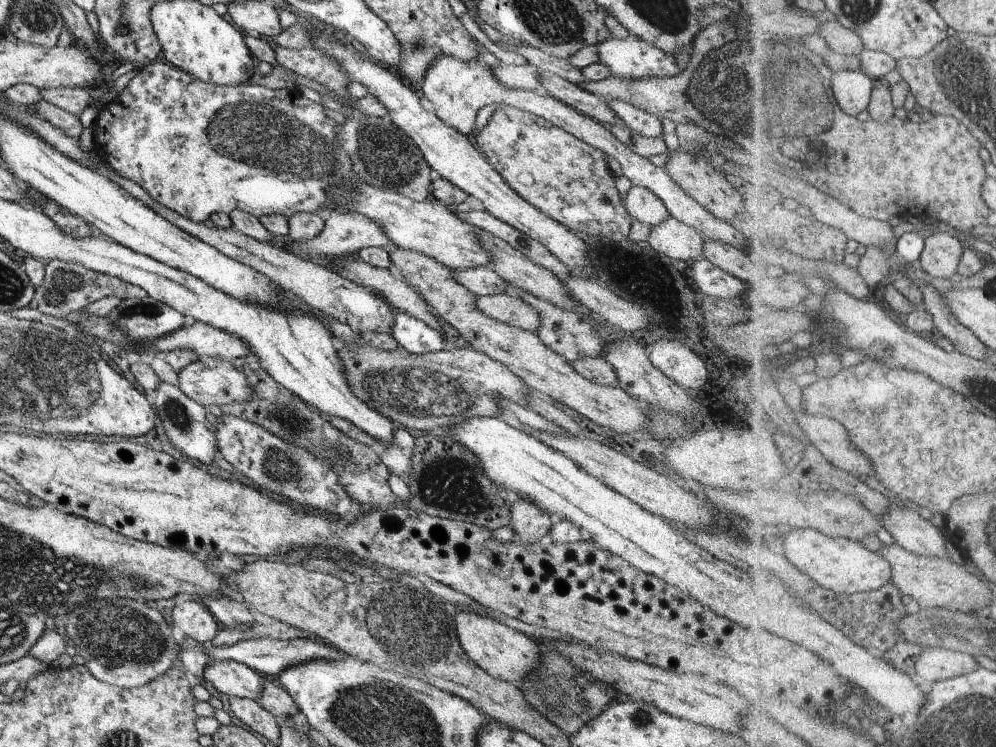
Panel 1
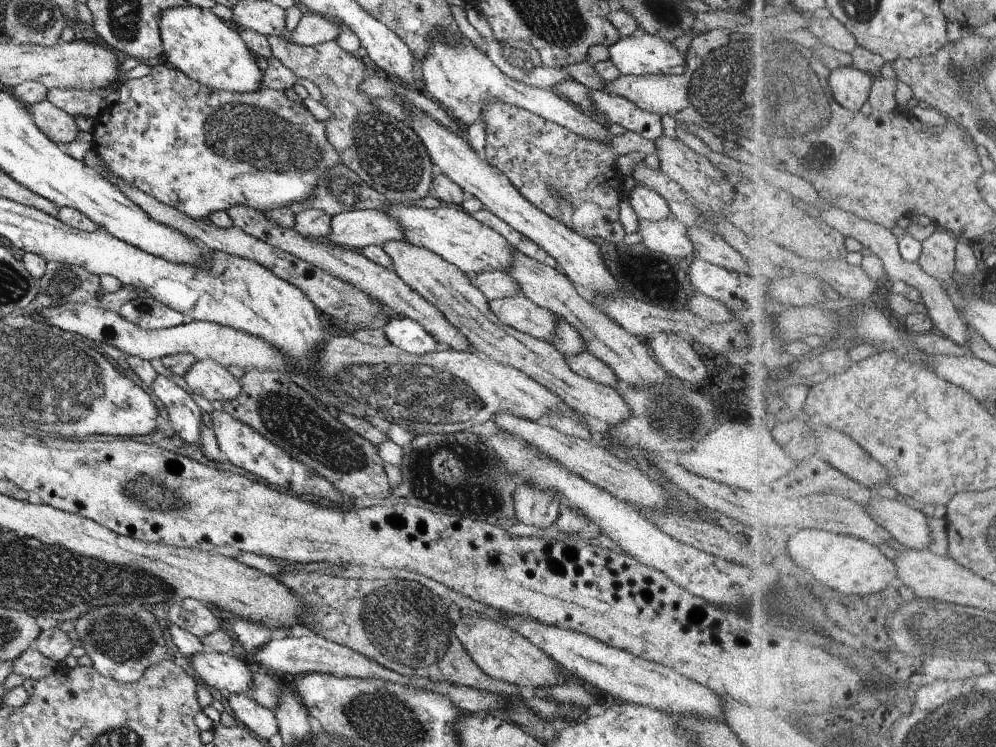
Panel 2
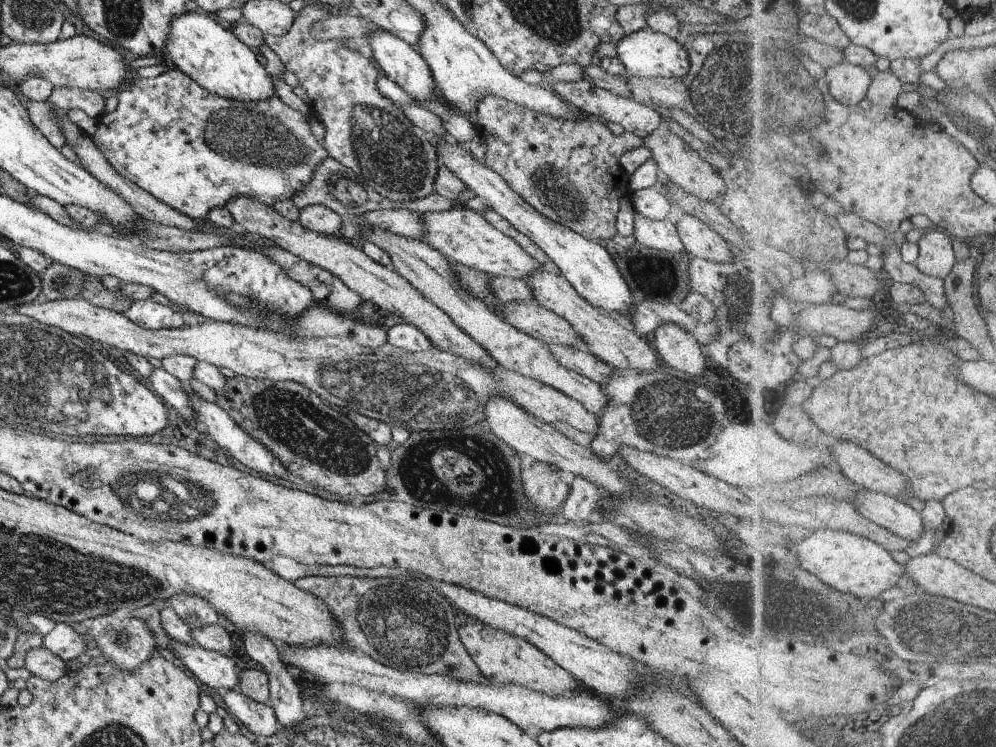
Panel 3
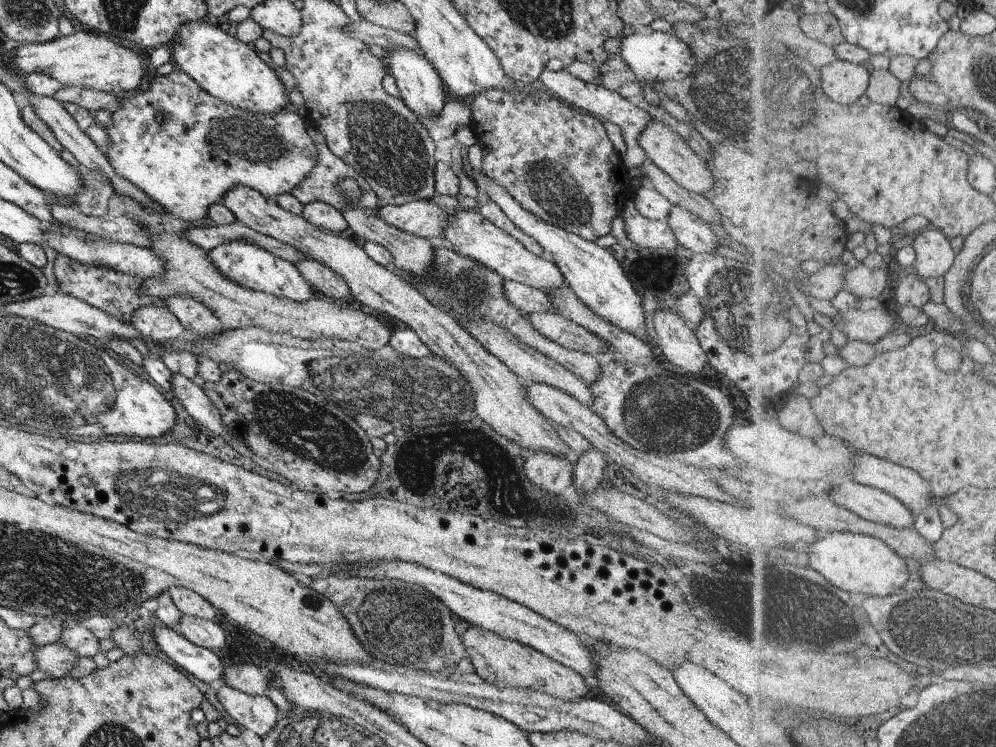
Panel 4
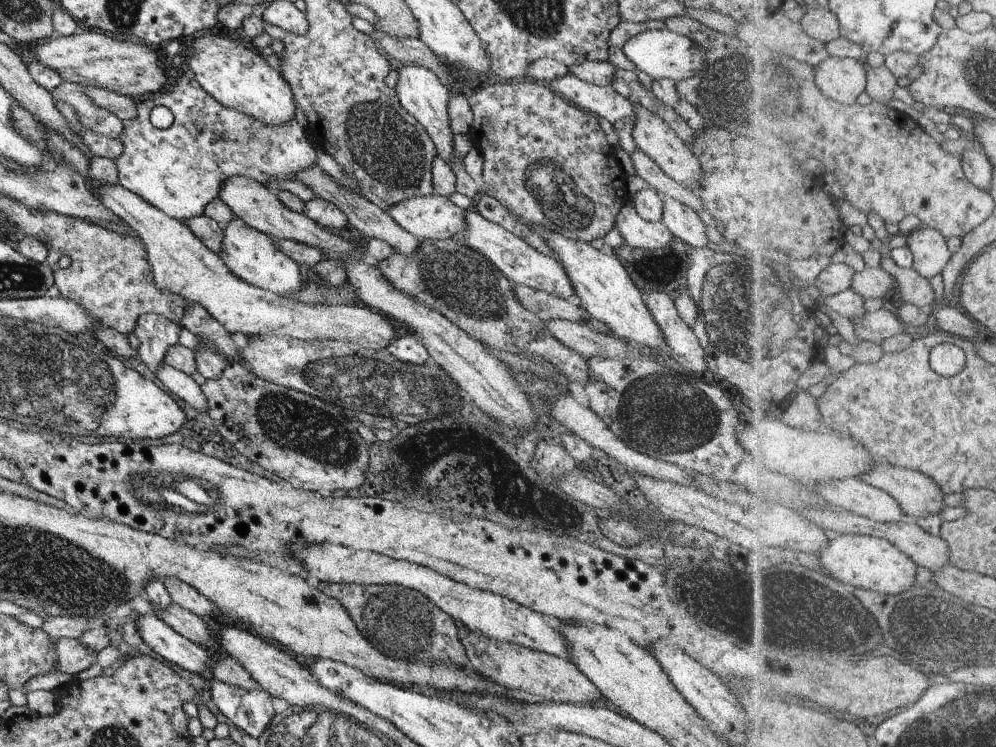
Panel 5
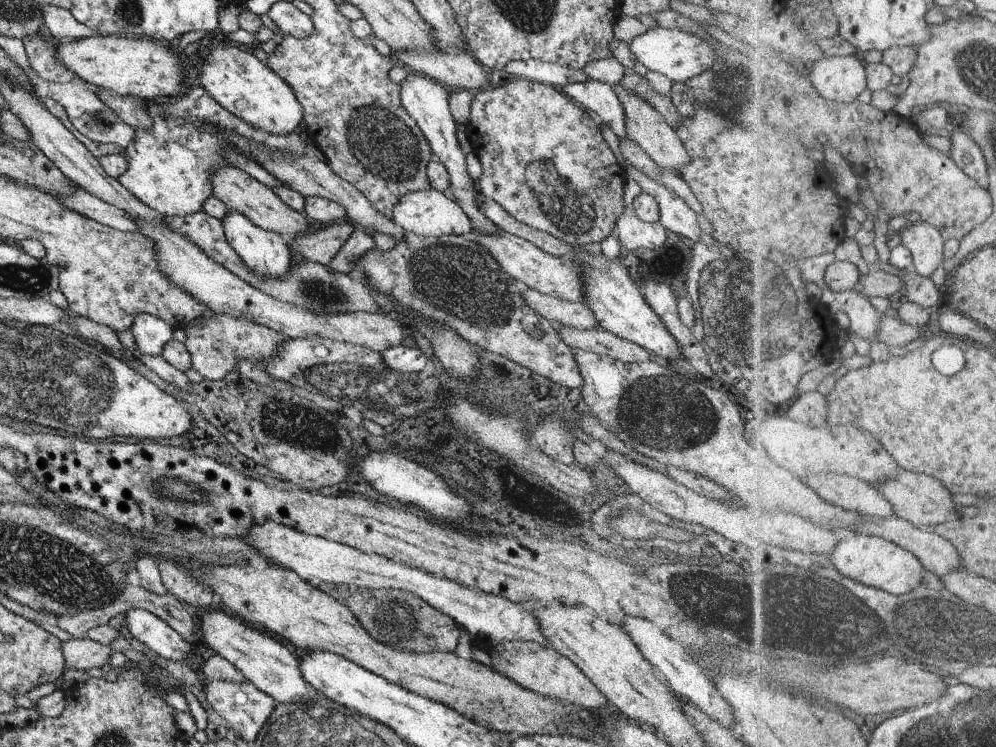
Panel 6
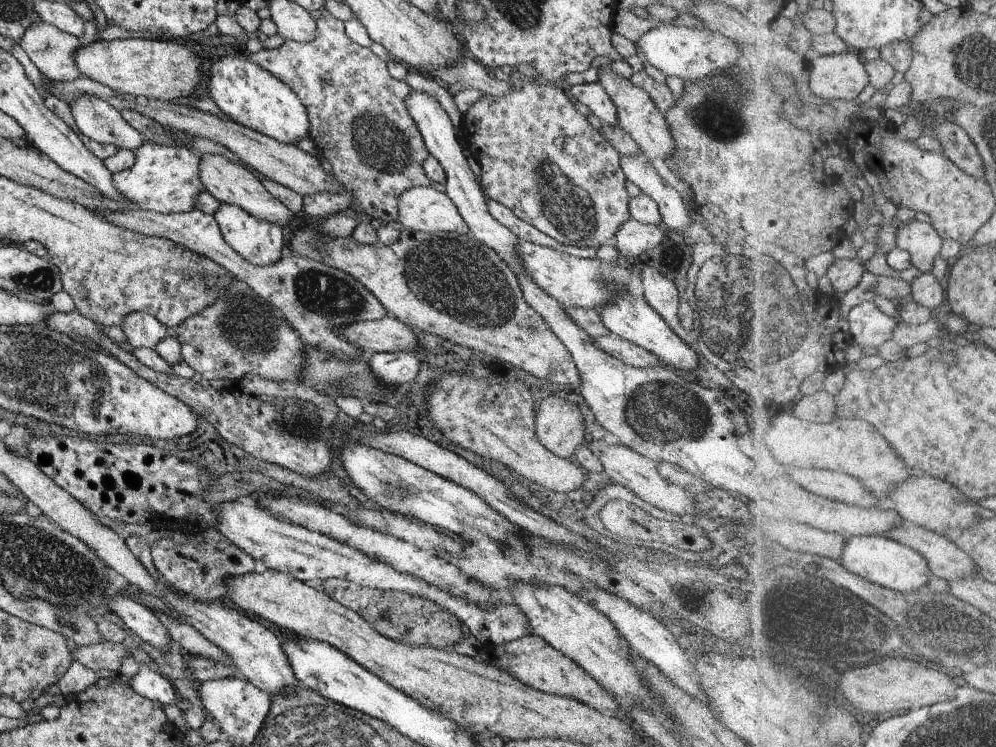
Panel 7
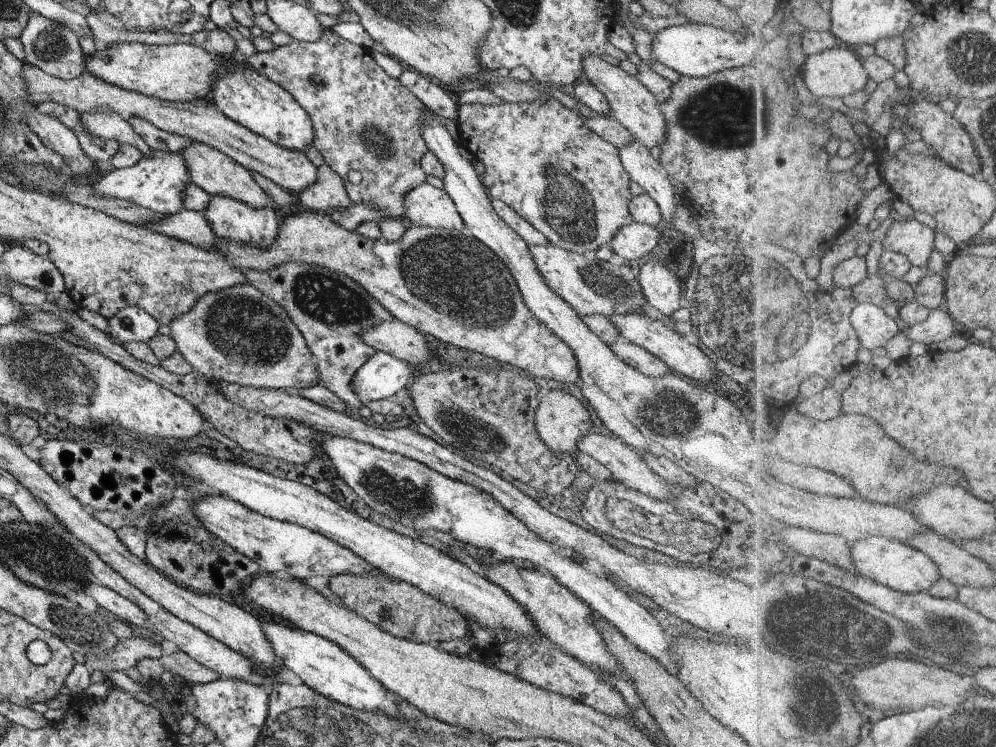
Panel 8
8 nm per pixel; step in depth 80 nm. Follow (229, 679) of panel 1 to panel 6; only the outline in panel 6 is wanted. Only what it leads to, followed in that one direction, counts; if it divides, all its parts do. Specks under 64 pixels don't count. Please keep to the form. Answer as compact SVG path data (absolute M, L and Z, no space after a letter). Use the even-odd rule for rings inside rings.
M123 607L122 610L127 630L133 639L139 640L164 659L188 660L193 648L163 620L142 608Z

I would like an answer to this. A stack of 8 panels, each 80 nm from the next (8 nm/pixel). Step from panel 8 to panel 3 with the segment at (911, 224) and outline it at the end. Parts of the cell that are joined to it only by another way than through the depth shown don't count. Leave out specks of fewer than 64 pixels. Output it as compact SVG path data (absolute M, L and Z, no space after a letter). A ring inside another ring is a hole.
M927 229L918 241L920 256L916 266L924 274L946 280L957 263L952 239L941 230Z

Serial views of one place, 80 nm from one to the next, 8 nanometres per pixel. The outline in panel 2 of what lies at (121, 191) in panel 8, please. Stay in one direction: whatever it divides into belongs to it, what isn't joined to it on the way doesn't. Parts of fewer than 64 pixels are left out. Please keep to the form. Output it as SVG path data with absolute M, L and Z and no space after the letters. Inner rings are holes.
M157 64L151 67L150 73L143 78L133 78L120 82L119 90L109 100L107 107L93 118L91 132L92 149L106 168L113 175L130 183L140 192L151 196L162 204L175 208L178 212L189 216L193 220L203 219L211 212L227 211L235 204L243 204L247 208L253 208L257 212L275 210L275 208L294 207L300 205L312 194L315 182L322 177L325 170L340 163L337 154L325 139L324 124L315 120L302 103L295 104L288 100L283 91L271 90L260 87L257 92L226 92L225 90L213 90L209 86L198 84L196 81L185 77L178 69L168 65Z

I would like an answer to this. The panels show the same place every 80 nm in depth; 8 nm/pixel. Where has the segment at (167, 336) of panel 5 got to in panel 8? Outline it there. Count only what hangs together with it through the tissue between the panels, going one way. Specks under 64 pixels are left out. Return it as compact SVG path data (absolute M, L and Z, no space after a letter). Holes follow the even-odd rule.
M138 306L123 307L114 312L107 320L109 336L119 342L146 342L158 332L158 324L150 314Z

